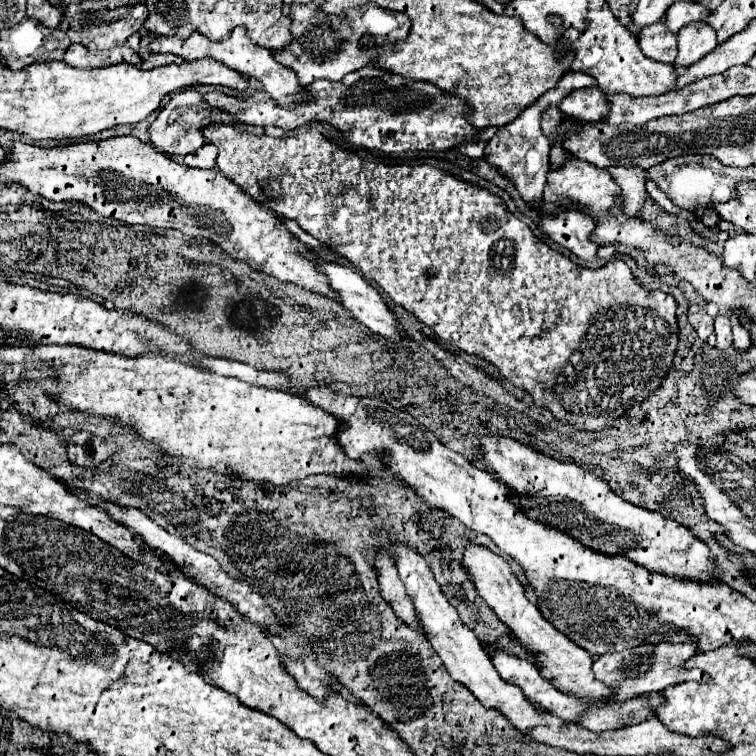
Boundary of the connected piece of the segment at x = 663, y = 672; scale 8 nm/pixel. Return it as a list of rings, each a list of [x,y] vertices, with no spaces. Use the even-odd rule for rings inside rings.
[[[683,642],[683,644],[641,644],[641,646],[635,646],[635,648],[629,648],[629,650],[623,650],[623,652],[611,652],[611,654],[605,654],[605,656],[599,656],[599,660],[593,662],[593,672],[595,672],[595,678],[601,680],[605,686],[611,688],[613,692],[613,698],[609,700],[615,700],[615,702],[623,702],[627,698],[633,698],[633,696],[641,696],[643,692],[663,692],[667,686],[675,686],[675,684],[681,684],[681,682],[687,682],[687,680],[696,680],[697,682],[706,682],[707,674],[697,668],[693,670],[685,670],[683,664],[697,652],[697,646],[695,642]]]

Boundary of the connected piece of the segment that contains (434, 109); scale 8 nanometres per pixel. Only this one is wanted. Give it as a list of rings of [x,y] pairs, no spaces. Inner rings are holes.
[[[365,66],[355,70],[353,74],[343,76],[337,82],[329,80],[315,80],[309,86],[309,92],[313,94],[313,100],[299,104],[305,106],[301,112],[301,124],[311,122],[329,122],[335,128],[343,132],[343,136],[355,144],[369,150],[381,150],[381,152],[415,152],[415,150],[449,150],[459,146],[465,140],[475,140],[479,130],[469,124],[469,112],[465,108],[465,102],[455,96],[445,96],[437,86],[429,82],[413,82],[403,76],[391,74],[391,72],[379,72],[379,68]]]

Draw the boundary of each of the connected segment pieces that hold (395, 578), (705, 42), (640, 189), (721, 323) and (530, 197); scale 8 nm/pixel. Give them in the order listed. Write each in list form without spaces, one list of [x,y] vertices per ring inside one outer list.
[[[377,552],[373,566],[377,570],[377,582],[379,582],[381,596],[385,602],[389,602],[395,616],[401,618],[405,624],[409,624],[411,628],[415,628],[419,634],[425,634],[425,630],[421,628],[421,622],[417,620],[413,602],[409,600],[409,594],[405,592],[405,586],[401,584],[395,560],[383,552]]]
[[[703,20],[687,24],[687,28],[681,28],[681,32],[677,32],[677,40],[679,40],[679,54],[675,60],[677,66],[695,64],[717,46],[717,34]]]
[[[609,168],[609,174],[615,178],[615,182],[621,186],[621,196],[625,200],[625,212],[631,212],[629,216],[639,214],[647,192],[645,192],[645,170],[641,168]]]
[[[717,316],[715,318],[715,336],[717,336],[717,348],[719,350],[727,350],[733,344],[729,316]]]
[[[565,72],[565,76],[561,76],[561,80],[551,90],[547,90],[535,104],[525,108],[521,116],[517,116],[511,124],[499,128],[485,148],[485,160],[491,166],[499,168],[501,172],[507,172],[509,178],[513,180],[513,186],[519,190],[521,198],[535,210],[539,210],[541,204],[541,192],[545,188],[545,176],[549,172],[549,150],[551,150],[549,138],[541,132],[541,114],[549,106],[559,106],[559,102],[573,90],[593,88],[593,86],[597,86],[597,82],[585,76],[583,72]]]

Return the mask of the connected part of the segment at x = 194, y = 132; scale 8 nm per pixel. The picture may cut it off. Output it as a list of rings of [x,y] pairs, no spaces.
[[[191,90],[191,92],[185,92],[183,94],[183,100],[181,100],[181,106],[183,112],[181,116],[177,118],[175,124],[167,124],[167,112],[169,112],[169,104],[161,110],[161,114],[157,116],[157,120],[149,126],[149,140],[155,148],[167,152],[167,154],[193,154],[197,152],[203,144],[205,144],[205,138],[203,138],[203,132],[201,132],[201,126],[203,126],[203,120],[217,114],[215,110],[211,108],[197,108],[201,106],[201,96]]]

